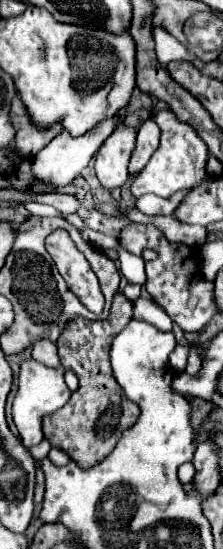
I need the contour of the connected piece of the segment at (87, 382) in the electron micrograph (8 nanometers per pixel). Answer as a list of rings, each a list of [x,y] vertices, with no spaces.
[[[116,293],[110,317],[106,321],[86,321],[78,317],[68,323],[68,327],[58,339],[60,361],[66,369],[78,375],[80,387],[72,393],[72,397],[60,411],[54,411],[52,415],[46,415],[42,419],[42,431],[52,447],[64,449],[64,453],[70,455],[70,459],[84,469],[104,461],[110,451],[114,451],[122,431],[132,427],[132,423],[136,423],[140,415],[138,405],[124,395],[110,367],[112,341],[130,319],[132,303],[122,293]]]

